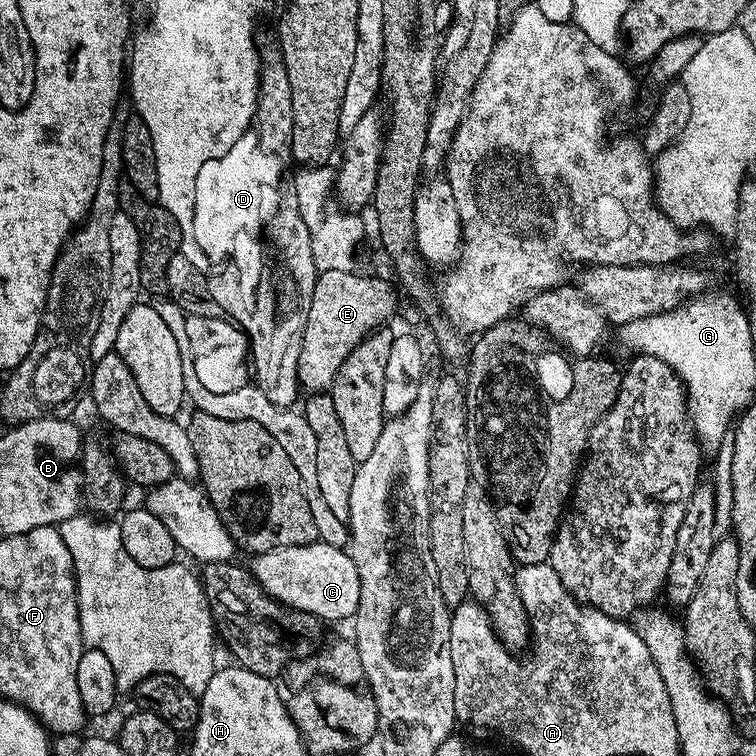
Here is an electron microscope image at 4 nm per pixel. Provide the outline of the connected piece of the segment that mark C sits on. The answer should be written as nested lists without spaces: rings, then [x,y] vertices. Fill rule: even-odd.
[[[321,540],[302,546],[278,547],[272,551],[257,553],[251,560],[250,571],[260,588],[269,597],[292,609],[312,613],[321,621],[344,620],[355,617],[358,610],[358,566],[354,566],[351,555],[344,548],[335,548]]]

